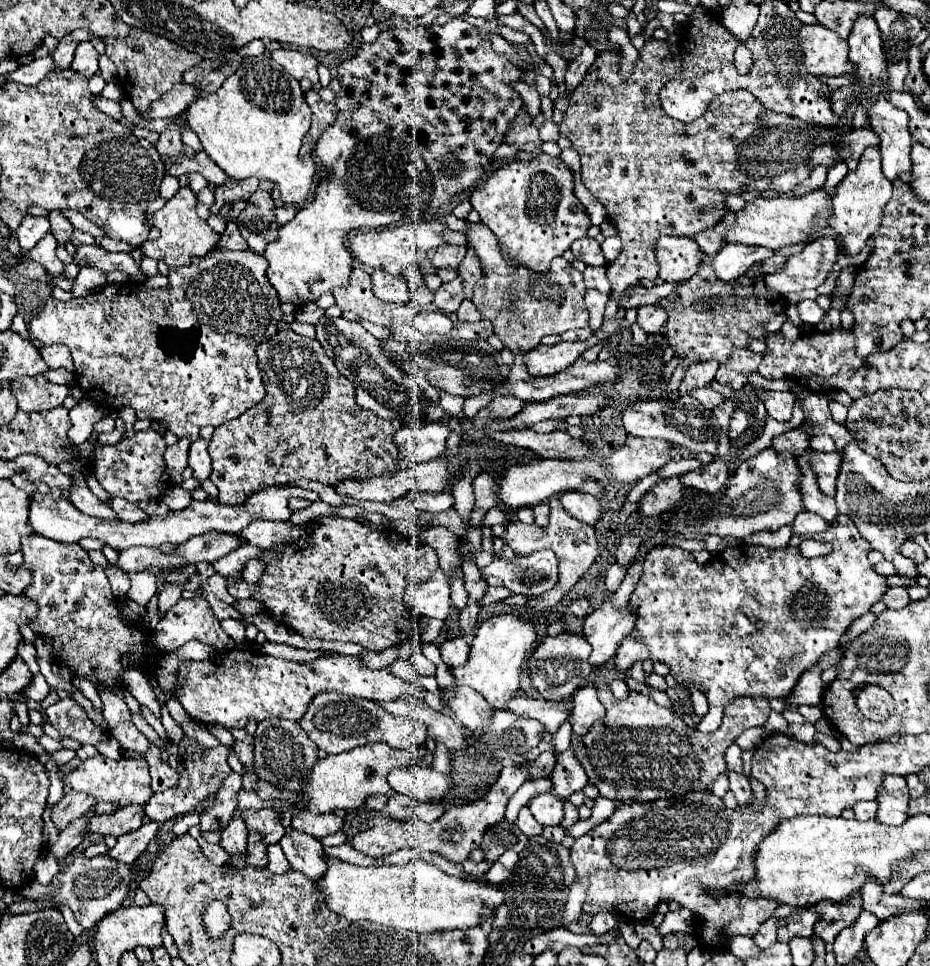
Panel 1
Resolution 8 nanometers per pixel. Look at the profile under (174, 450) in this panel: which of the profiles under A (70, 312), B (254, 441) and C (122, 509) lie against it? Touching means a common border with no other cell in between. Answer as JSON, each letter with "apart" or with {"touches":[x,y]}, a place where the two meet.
{"A":{"touches":[185,438]},"B":"apart","C":"apart"}

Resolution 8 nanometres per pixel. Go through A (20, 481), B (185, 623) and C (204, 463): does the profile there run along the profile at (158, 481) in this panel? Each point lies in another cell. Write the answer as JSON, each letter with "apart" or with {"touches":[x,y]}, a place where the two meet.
{"A":"apart","B":"apart","C":"apart"}

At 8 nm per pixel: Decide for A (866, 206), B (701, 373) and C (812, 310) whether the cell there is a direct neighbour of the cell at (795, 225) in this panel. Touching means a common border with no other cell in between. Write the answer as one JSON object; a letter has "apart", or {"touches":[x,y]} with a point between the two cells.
{"A":{"touches":[831,210]},"B":"apart","C":"apart"}

